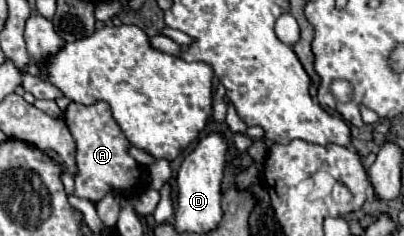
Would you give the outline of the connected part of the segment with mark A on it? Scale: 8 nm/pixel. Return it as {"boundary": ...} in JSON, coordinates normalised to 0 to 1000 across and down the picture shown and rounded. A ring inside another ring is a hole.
{"boundary":[[[243,428],[238,445],[198,445],[173,436],[158,470],[158,513],[188,597],[188,691],[193,691],[193,742],[188,742],[188,826],[198,843],[218,843],[228,860],[243,860],[262,818],[272,809],[302,809],[302,818],[347,818],[356,809],[356,716],[347,691],[337,691],[317,657],[317,589],[297,555],[297,538],[277,513],[267,445]]]}

